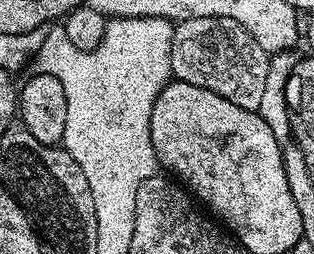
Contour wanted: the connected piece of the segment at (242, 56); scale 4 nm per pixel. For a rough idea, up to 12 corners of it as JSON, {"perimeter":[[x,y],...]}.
{"perimeter":[[229,17],[175,26],[170,74],[258,111],[271,56]]}

